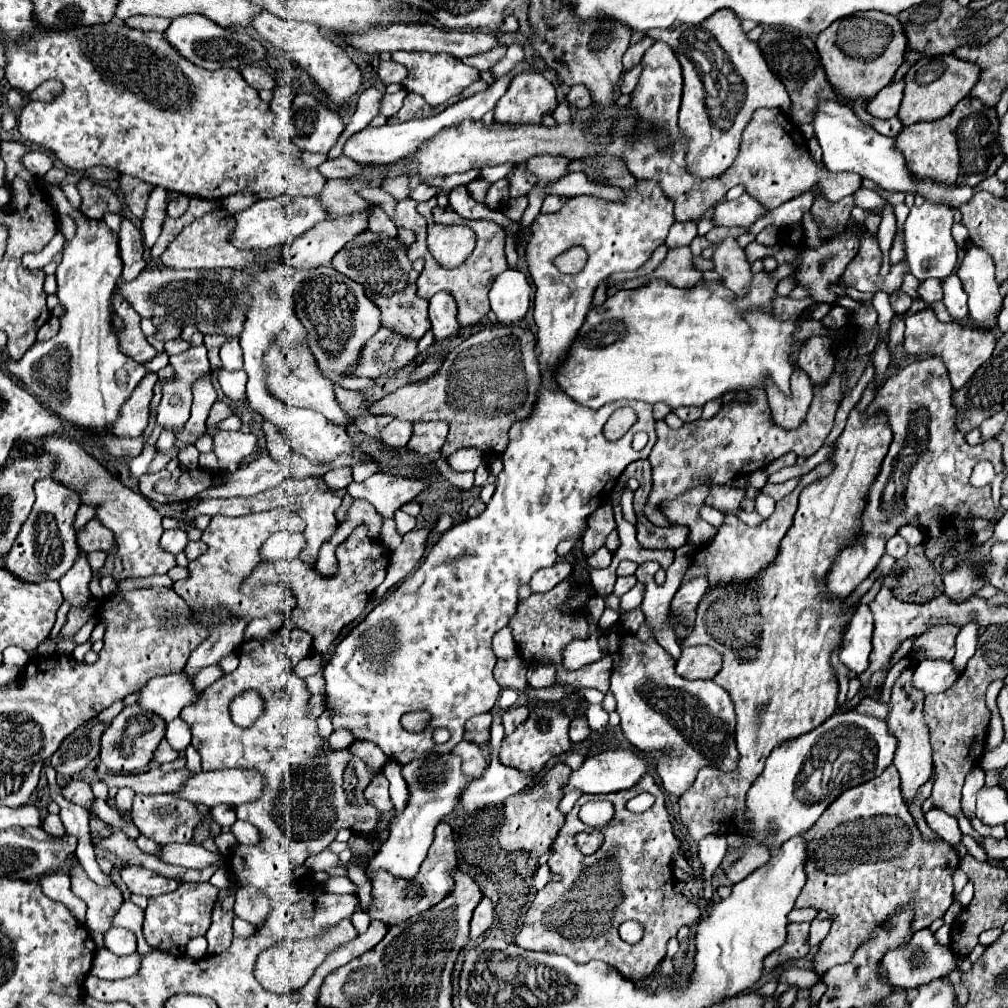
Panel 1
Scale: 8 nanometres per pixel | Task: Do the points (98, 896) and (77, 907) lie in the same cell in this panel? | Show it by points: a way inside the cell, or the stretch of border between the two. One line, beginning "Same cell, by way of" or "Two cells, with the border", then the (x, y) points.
Two cells, with the border (68, 869), (71, 877), (72, 891), (79, 898), (82, 898), (87, 905), (85, 924)

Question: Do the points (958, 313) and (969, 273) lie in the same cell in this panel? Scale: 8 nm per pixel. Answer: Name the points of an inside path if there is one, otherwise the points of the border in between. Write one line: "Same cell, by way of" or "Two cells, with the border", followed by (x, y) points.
Two cells, with the border (955, 274), (958, 275), (958, 277), (960, 278), (964, 291), (966, 291), (967, 293), (969, 307), (968, 321)

